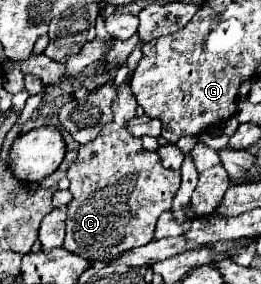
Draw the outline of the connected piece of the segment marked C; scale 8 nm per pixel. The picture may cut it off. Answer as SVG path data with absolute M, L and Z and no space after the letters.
M135 47L135 51L127 59L129 75L127 75L125 83L119 85L119 93L113 101L113 115L115 115L113 121L103 127L103 131L97 135L97 139L79 147L75 161L69 165L69 171L67 171L67 179L71 181L69 191L73 193L73 201L67 205L69 207L67 235L65 235L63 247L75 255L85 257L87 261L107 261L123 251L147 245L153 239L159 215L163 211L171 209L173 197L181 183L181 173L173 171L173 169L165 169L159 161L159 155L145 151L141 139L133 137L127 129L127 121L131 117L135 117L135 109L137 109L137 101L129 89L129 79L133 75L133 71L137 69L139 59L141 59L141 49Z

